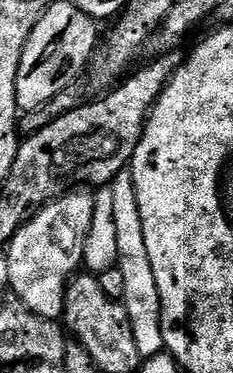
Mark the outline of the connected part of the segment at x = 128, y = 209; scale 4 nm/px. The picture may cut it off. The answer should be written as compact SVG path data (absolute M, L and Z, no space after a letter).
M131 171L118 173L112 179L110 187L114 198L114 227L118 230L116 262L126 282L126 294L122 303L130 318L134 343L137 344L141 357L159 356L165 351L160 325L160 295L158 282L154 282L154 266L150 266L150 254L146 254L146 234L142 234L142 214L138 214L138 198Z

